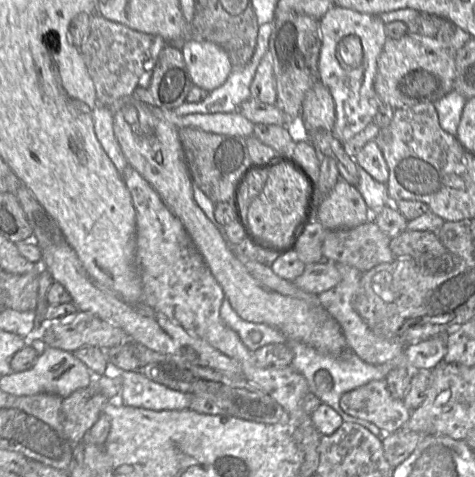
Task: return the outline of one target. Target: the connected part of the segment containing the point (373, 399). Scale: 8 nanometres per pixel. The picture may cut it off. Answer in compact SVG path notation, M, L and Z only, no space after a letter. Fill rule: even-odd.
M386 379L370 381L343 394L340 407L347 414L376 425L386 434L402 429L411 415L403 400L391 395Z

